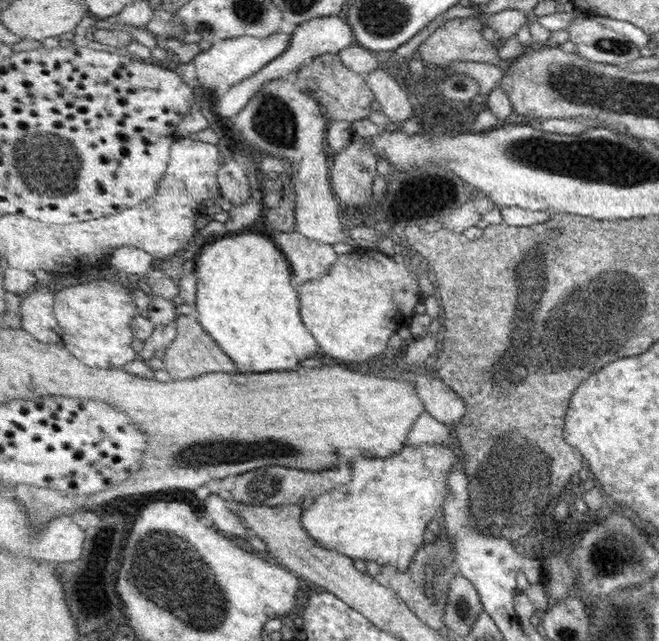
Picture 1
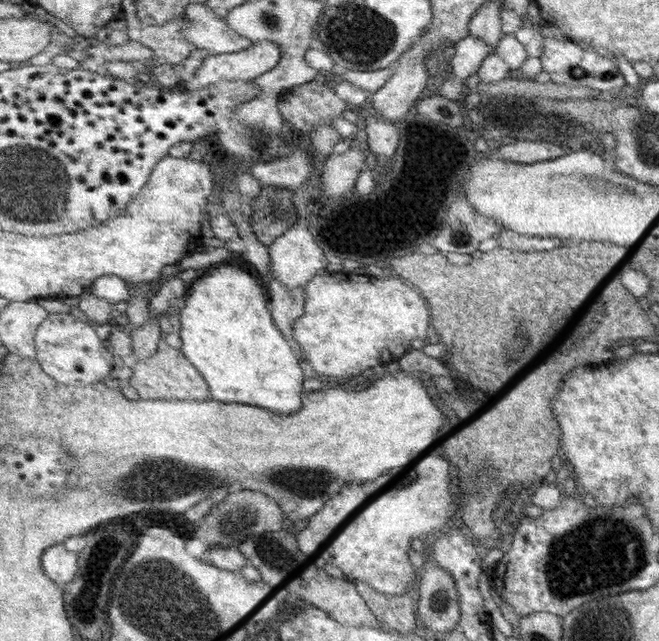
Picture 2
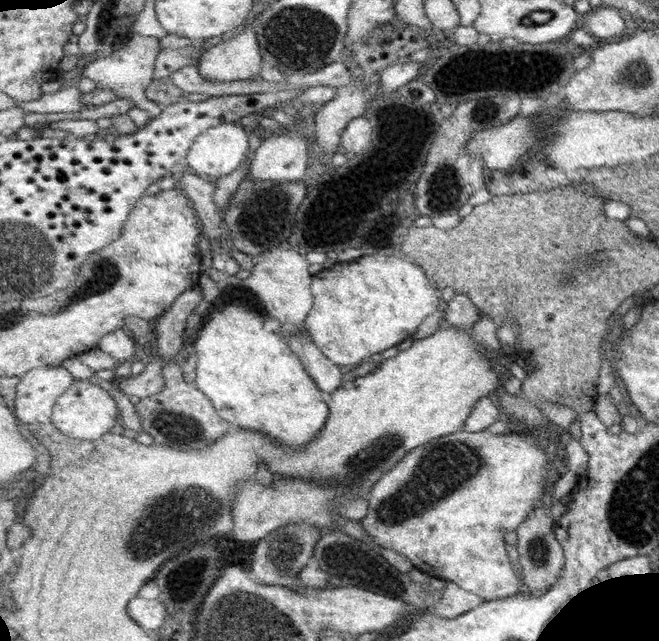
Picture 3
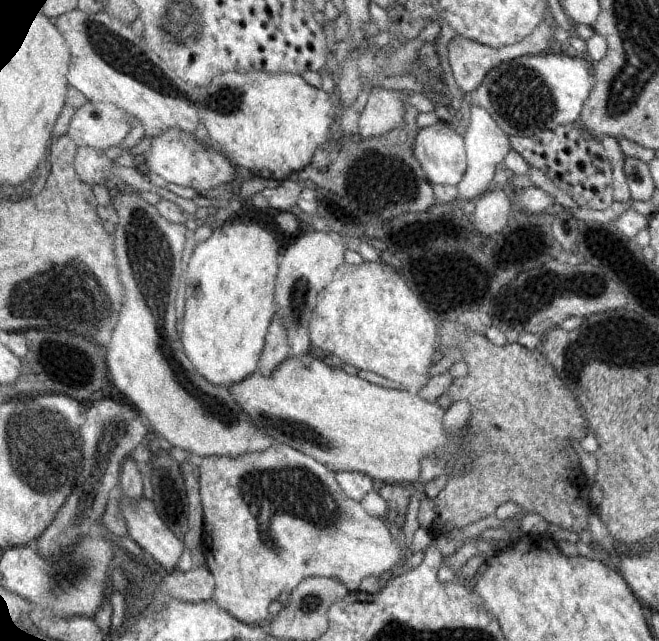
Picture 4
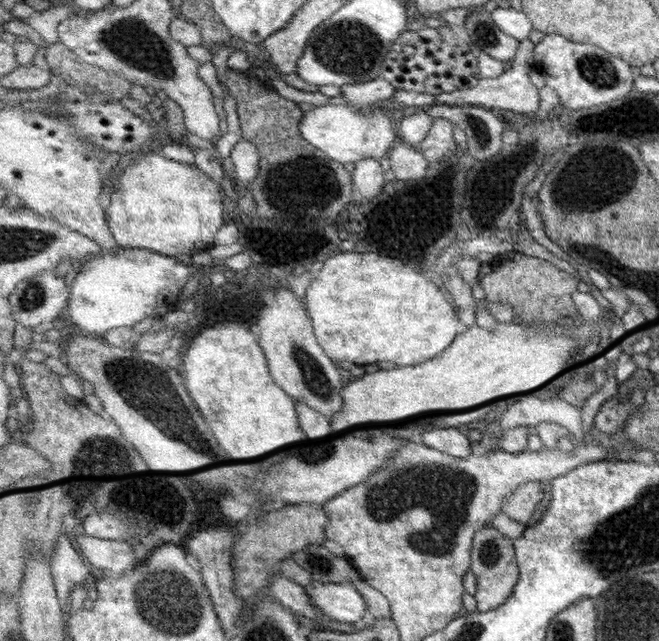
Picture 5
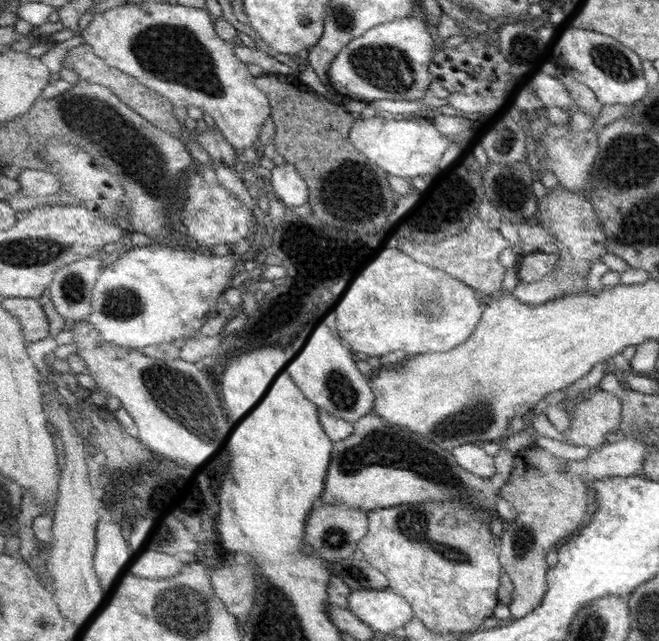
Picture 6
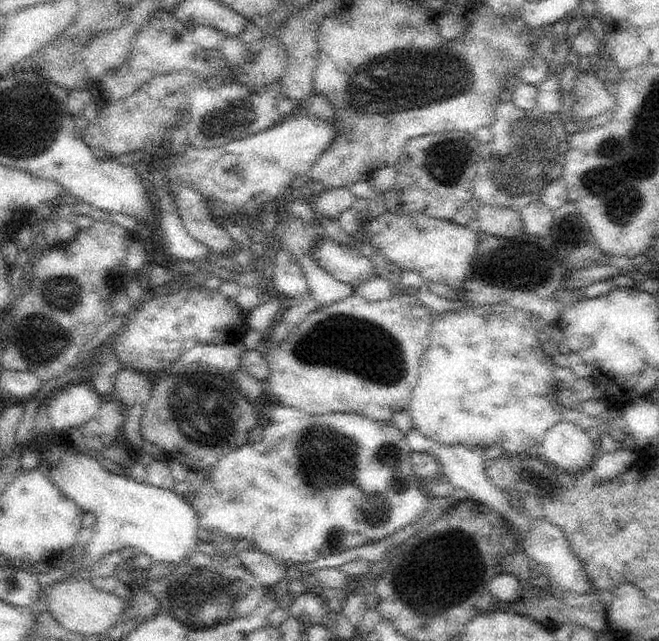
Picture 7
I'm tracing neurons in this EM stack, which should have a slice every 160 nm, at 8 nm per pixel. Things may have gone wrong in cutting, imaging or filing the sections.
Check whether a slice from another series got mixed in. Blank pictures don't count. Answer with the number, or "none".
7

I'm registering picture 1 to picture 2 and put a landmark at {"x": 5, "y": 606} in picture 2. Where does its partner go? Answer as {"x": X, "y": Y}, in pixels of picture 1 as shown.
{"x": 22, "y": 582}

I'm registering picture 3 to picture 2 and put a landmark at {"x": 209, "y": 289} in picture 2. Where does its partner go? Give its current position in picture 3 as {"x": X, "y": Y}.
{"x": 210, "y": 317}

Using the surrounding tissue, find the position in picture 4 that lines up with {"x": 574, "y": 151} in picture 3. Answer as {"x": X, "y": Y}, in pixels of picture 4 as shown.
{"x": 616, "y": 379}

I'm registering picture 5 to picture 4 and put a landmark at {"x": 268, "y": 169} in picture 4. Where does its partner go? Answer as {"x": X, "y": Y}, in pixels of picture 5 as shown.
{"x": 193, "y": 250}

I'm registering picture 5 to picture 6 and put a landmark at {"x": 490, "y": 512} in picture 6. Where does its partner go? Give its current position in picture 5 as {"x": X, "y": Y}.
{"x": 465, "y": 502}

